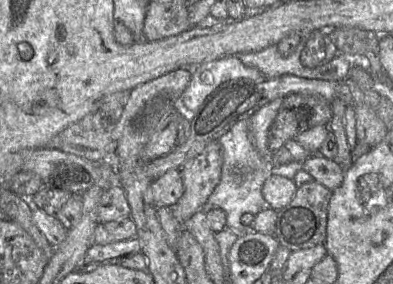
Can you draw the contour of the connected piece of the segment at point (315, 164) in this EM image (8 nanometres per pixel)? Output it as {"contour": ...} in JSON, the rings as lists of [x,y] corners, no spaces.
{"contour":[[[320,153],[309,155],[303,161],[303,170],[332,191],[342,185],[346,173],[346,169],[335,159],[326,158]]]}

